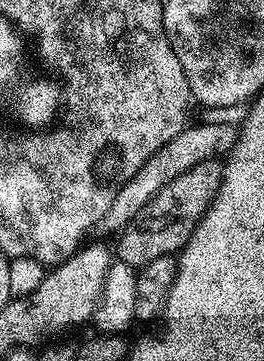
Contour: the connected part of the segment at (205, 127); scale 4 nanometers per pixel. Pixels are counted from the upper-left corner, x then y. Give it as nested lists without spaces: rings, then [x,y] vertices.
[[[206,121],[199,122],[196,126],[186,126],[179,132],[178,137],[172,138],[171,142],[149,158],[142,169],[131,179],[125,181],[115,191],[112,200],[112,208],[107,212],[104,226],[110,230],[123,229],[125,224],[132,221],[143,210],[147,202],[162,187],[169,185],[179,175],[193,169],[198,163],[213,160],[228,155],[239,138],[239,127],[230,124],[212,124]]]

